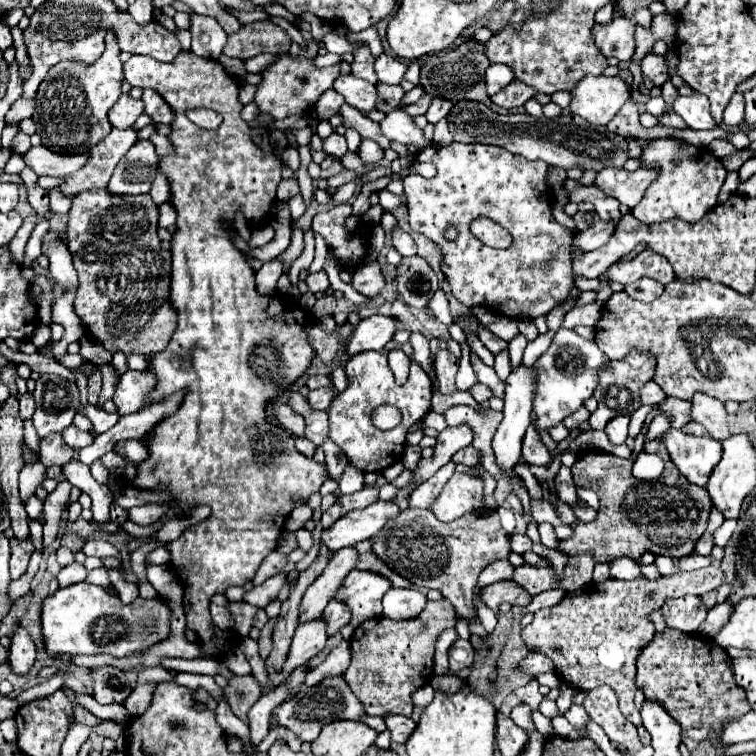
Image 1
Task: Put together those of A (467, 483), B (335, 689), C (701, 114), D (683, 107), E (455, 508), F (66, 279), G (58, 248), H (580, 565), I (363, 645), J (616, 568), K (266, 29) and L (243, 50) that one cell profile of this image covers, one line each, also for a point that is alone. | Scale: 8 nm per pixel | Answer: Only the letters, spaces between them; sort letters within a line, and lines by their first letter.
A E
B
C D
F G
H
I
J
K L

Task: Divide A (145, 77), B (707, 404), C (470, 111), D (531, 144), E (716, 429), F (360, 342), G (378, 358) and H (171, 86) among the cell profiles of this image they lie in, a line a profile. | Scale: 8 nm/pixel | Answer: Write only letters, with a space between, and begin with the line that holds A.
A H
B E
C D
F
G

